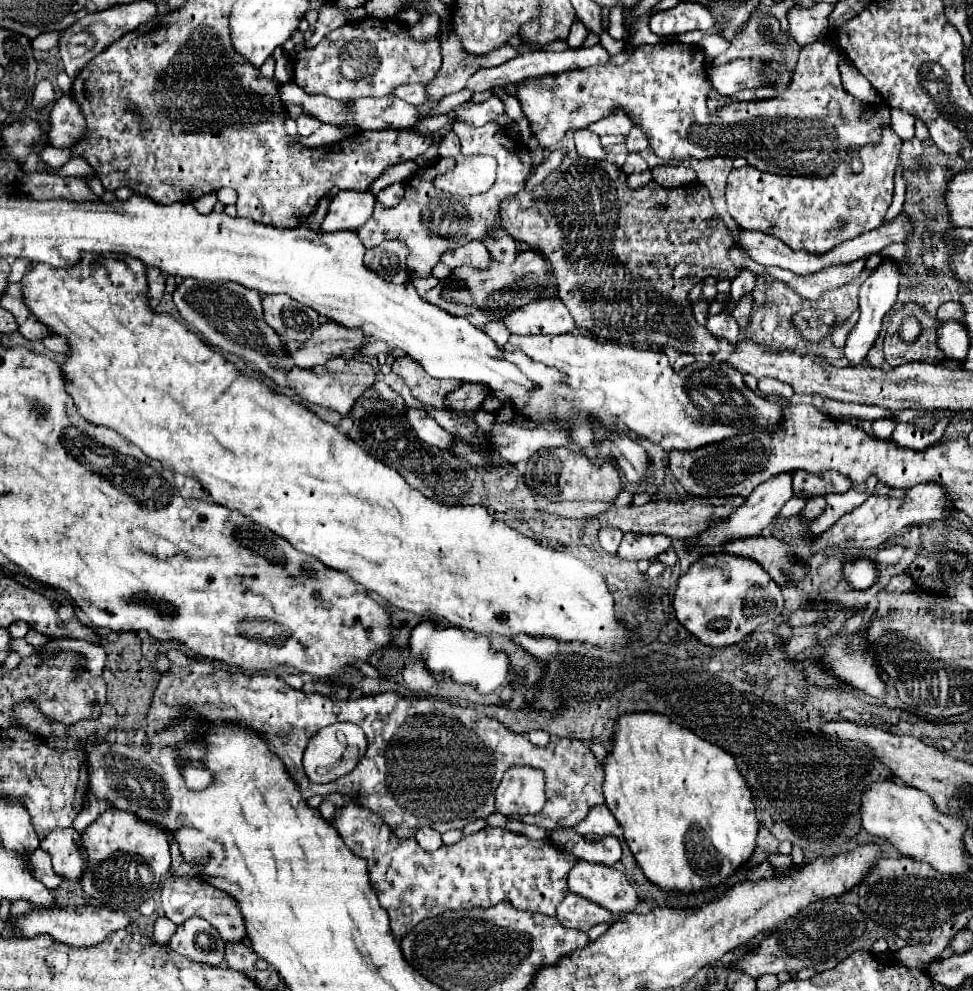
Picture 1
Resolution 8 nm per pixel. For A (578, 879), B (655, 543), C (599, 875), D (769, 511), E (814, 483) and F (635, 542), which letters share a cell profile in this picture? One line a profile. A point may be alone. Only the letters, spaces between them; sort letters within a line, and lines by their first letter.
A C
B F
D
E

